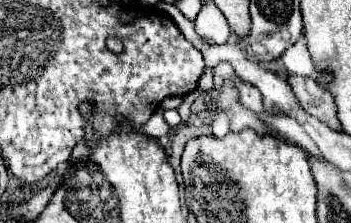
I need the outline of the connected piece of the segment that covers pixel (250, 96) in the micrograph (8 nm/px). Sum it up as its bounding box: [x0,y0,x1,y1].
[237,86,263,112]

